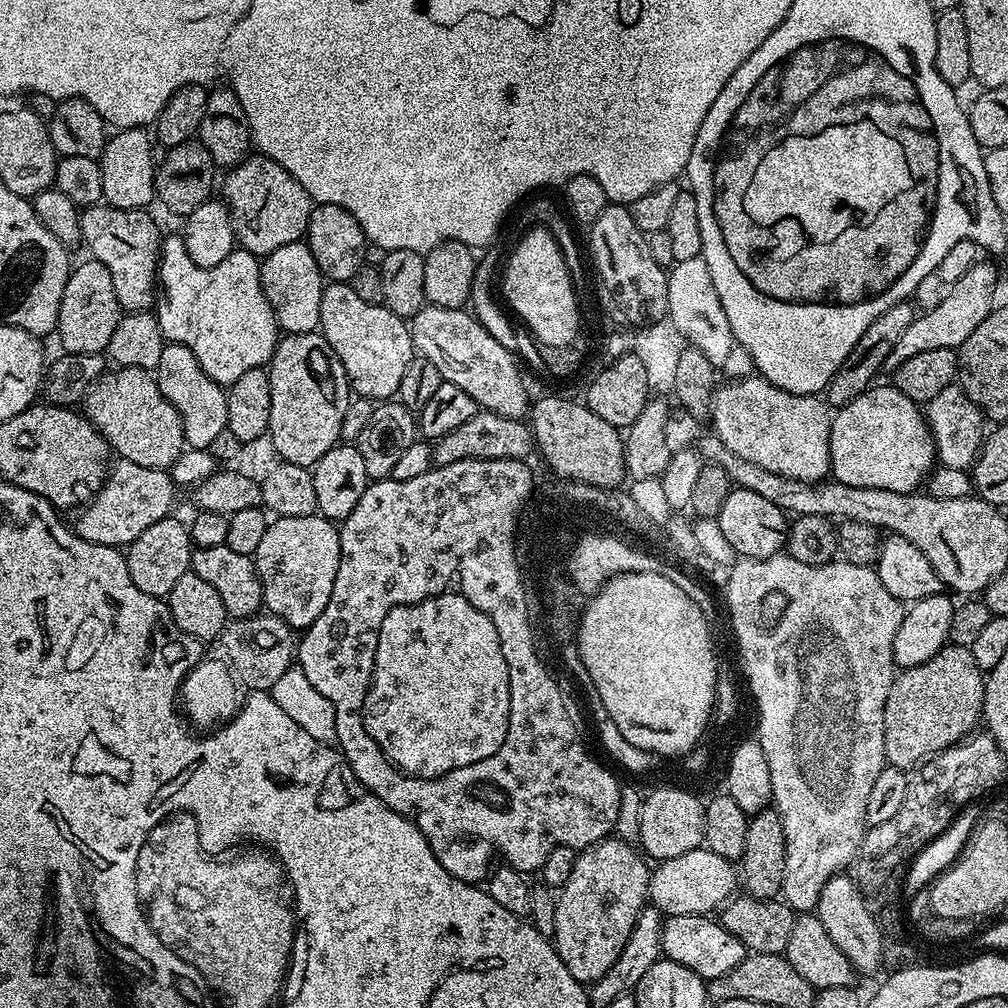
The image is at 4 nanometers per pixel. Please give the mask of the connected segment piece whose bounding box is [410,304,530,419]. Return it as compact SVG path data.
M426 304L411 317L410 327L415 351L438 367L445 383L461 387L483 411L516 419L527 415L530 399L515 366L515 355L477 322L475 315L461 308Z

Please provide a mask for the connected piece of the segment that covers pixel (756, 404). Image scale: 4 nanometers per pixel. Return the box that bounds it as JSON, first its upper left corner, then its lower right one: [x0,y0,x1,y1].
[710,374,832,482]

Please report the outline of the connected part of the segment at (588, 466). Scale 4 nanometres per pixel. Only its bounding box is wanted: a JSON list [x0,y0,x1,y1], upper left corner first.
[530,395,625,489]

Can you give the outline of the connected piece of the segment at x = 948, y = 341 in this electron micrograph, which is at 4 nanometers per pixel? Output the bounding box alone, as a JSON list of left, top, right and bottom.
[883,262,995,374]

